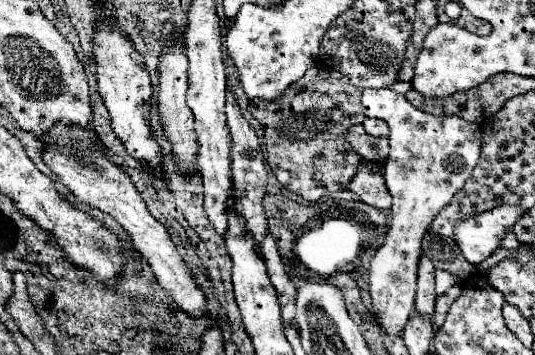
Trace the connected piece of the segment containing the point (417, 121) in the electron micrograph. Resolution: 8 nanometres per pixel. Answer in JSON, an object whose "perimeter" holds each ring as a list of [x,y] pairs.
{"perimeter":[[[364,89],[362,107],[366,117],[382,119],[390,129],[390,153],[384,161],[384,181],[392,195],[392,215],[386,231],[386,239],[382,247],[374,253],[368,271],[368,291],[372,299],[372,315],[374,323],[388,335],[400,335],[404,325],[414,317],[414,297],[416,297],[416,271],[422,255],[422,237],[432,223],[432,219],[446,207],[454,193],[462,189],[466,179],[472,175],[476,161],[480,157],[480,131],[472,131],[472,127],[480,127],[478,123],[468,123],[460,117],[432,117],[420,109],[414,109],[404,95],[392,89]]]}

